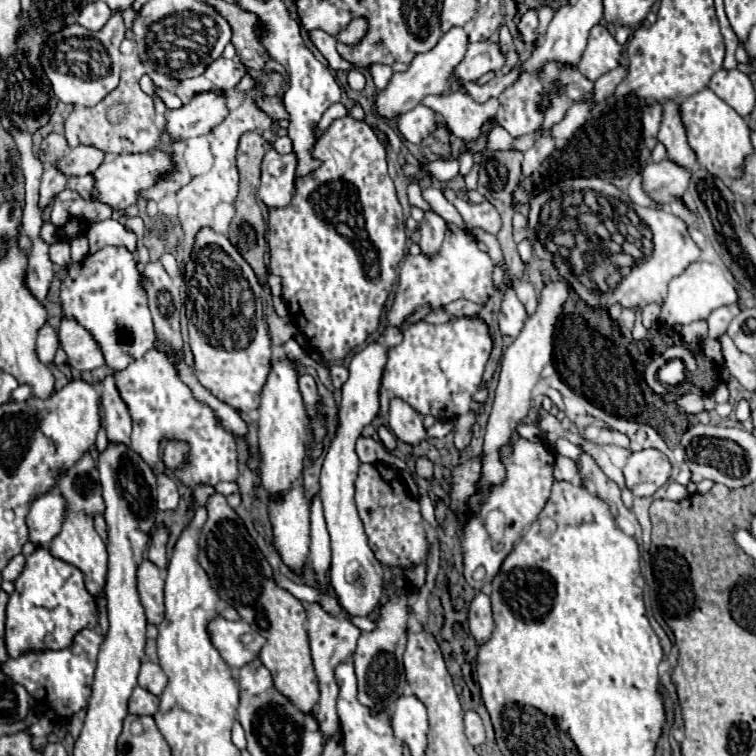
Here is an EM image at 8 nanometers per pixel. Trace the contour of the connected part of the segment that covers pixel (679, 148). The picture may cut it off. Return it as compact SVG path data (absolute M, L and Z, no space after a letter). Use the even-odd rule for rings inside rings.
M663 102L663 122L659 130L659 142L667 148L667 156L671 162L683 166L685 170L693 170L697 166L697 156L691 150L683 122L679 122L679 108L677 102Z

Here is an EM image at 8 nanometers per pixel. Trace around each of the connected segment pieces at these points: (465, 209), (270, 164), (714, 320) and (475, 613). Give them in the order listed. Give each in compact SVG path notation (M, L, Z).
M445 190L445 196L447 196L449 202L455 204L455 208L459 210L459 214L465 220L467 228L477 226L477 228L483 228L489 234L497 234L501 230L501 216L495 210L495 206L491 206L491 202L483 200L481 204L473 204L473 202L467 202L467 200L459 198L451 190Z
M269 150L261 164L261 184L257 190L257 198L271 206L287 206L291 202L291 190L297 170L297 156L279 154L277 150Z
M737 288L737 294L739 294L739 300L735 304L729 304L729 306L721 306L717 310L711 312L711 316L707 318L707 324L709 324L709 334L715 338L719 334L723 334L729 326L729 318L737 316L739 314L739 302L741 302L741 288Z
M477 592L469 608L469 630L475 636L477 644L483 644L493 632L491 616L491 598L485 592Z

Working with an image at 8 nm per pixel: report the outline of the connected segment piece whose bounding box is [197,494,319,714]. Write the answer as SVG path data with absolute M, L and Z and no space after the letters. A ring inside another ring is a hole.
M213 494L207 500L209 518L199 532L199 564L207 572L219 598L231 604L241 620L245 620L255 632L259 632L267 642L263 644L259 658L265 668L273 674L275 688L289 698L297 710L311 714L319 702L319 684L311 662L309 634L305 628L305 608L303 604L281 590L273 580L273 570L265 556L249 536L243 520L227 504L223 494Z

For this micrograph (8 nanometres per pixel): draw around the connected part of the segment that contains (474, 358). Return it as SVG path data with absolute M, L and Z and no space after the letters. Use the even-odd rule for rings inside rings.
M459 316L445 324L415 322L403 330L403 342L391 350L387 370L381 386L381 414L387 414L393 396L403 398L421 414L431 414L437 420L453 420L469 410L481 410L483 404L471 400L479 390L485 364L489 360L493 342L489 326L483 318Z

